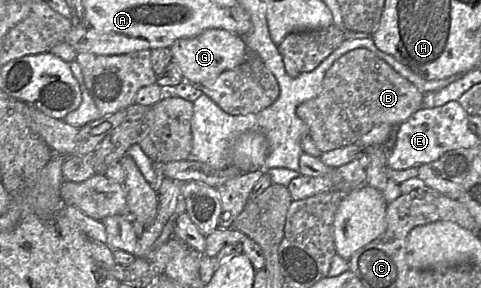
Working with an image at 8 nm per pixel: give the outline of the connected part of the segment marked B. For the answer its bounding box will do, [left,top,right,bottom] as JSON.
[296,48,423,153]

